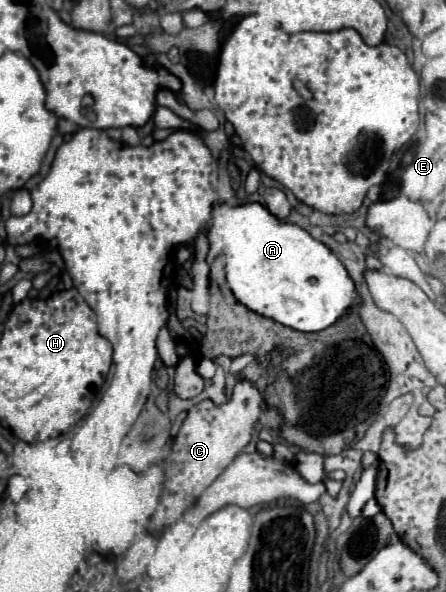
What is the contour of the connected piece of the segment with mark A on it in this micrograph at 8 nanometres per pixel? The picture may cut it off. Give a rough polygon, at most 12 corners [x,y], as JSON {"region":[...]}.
{"region":[[246,202],[210,244],[252,312],[320,332],[360,294],[296,224]]}

